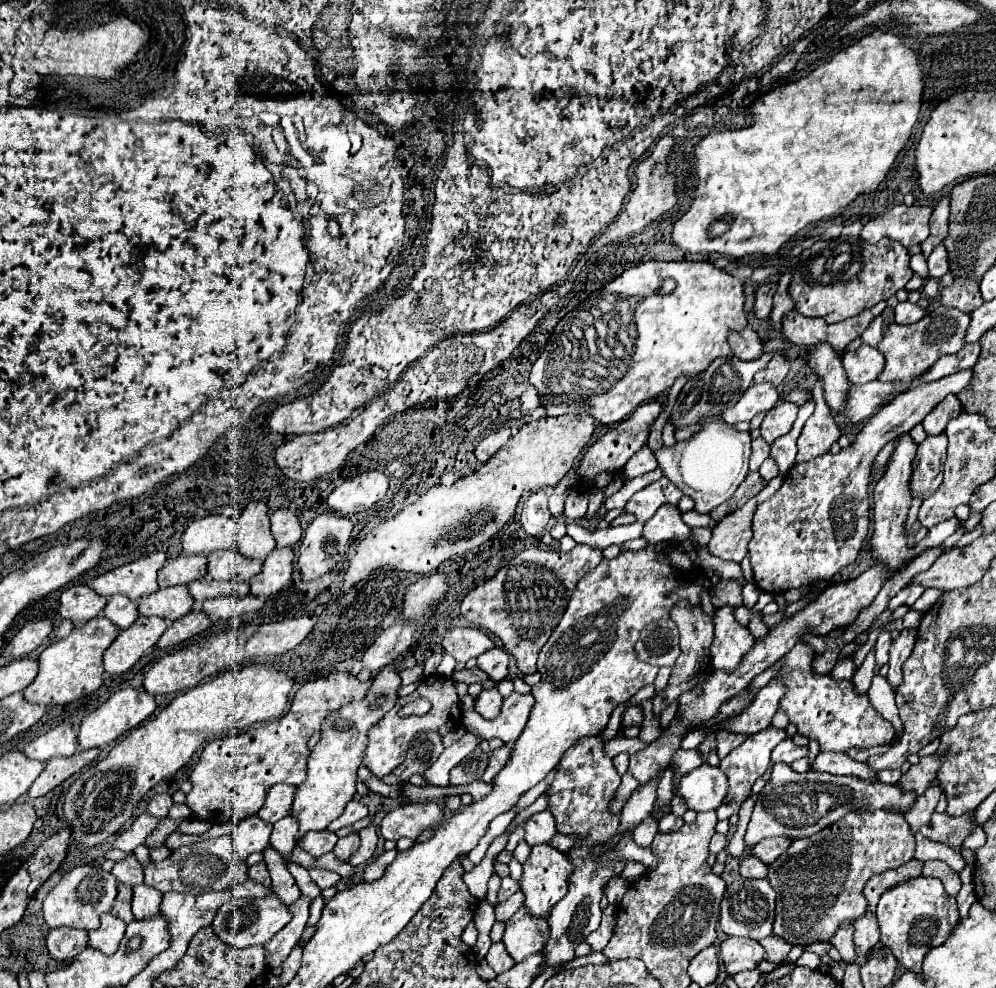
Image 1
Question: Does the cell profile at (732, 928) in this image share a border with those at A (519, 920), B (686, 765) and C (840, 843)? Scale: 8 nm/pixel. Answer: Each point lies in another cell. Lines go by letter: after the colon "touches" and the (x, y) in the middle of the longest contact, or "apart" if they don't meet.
A: apart
B: apart
C: touches (775, 903)

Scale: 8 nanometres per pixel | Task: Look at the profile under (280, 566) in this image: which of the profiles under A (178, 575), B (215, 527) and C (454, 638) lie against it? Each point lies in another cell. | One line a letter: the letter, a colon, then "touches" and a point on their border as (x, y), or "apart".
A: apart
B: apart
C: apart

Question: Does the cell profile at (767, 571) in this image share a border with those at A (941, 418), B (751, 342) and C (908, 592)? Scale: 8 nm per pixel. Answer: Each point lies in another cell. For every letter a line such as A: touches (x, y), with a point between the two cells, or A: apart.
A: touches (936, 404)
B: apart
C: apart

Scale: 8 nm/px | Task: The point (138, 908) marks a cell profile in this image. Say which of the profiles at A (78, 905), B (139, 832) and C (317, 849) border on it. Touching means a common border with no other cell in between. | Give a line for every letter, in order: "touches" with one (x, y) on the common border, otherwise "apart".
A: apart
B: apart
C: apart

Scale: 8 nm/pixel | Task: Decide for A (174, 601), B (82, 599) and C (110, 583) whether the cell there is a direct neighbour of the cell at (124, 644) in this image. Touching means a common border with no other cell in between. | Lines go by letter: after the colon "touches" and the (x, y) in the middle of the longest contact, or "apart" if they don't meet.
A: touches (156, 617)
B: apart
C: apart

